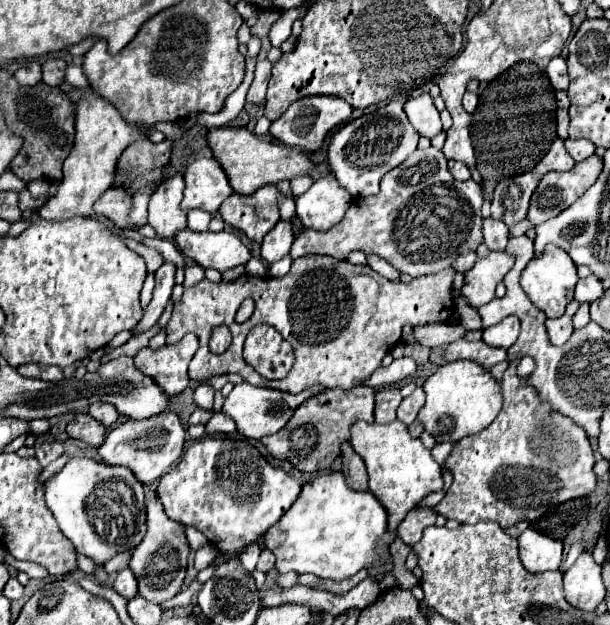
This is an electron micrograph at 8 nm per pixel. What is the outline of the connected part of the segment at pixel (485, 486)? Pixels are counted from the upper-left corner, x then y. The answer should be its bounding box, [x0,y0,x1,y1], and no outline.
[436,363,594,529]

